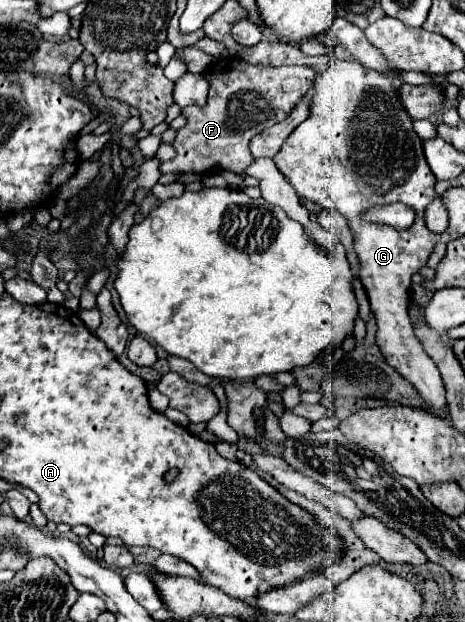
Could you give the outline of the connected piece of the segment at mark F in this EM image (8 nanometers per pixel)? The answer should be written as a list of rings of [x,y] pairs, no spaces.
[[[237,56],[219,60],[203,75],[210,83],[207,103],[183,108],[187,124],[177,132],[173,142],[177,156],[161,164],[161,174],[204,174],[207,170],[208,173],[229,170],[243,174],[253,162],[249,140],[265,128],[285,120],[315,82],[315,70],[311,66],[253,66]]]

